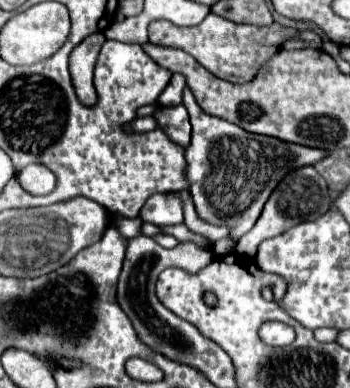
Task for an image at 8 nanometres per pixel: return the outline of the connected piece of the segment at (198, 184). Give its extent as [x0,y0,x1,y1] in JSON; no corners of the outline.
[182,88,328,240]

